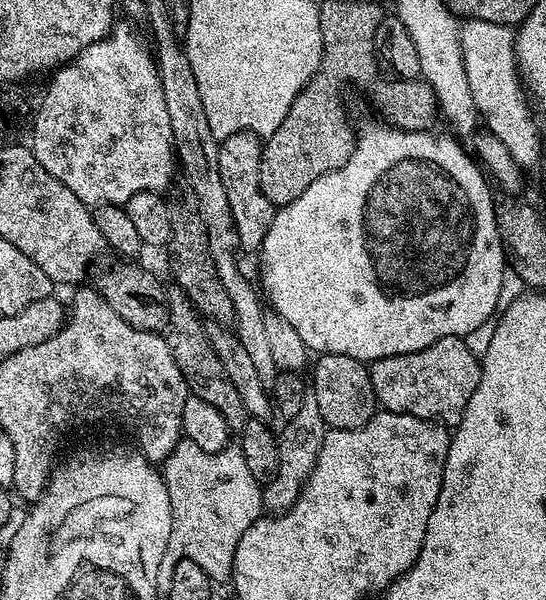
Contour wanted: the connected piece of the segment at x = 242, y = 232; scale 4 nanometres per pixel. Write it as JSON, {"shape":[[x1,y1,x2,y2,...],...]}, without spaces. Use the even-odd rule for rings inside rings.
{"shape":[[238,132,231,134,229,138,225,138,219,145,219,153,217,154,217,170,221,170,221,183,225,186,225,195,229,198,229,210,233,214,233,222,237,226,237,238,239,239,239,247,245,253,251,252,251,256,245,254,239,256,239,269,241,274,245,274,245,278,254,281,259,276,259,249,263,247,263,239,267,233,267,228,273,222,277,211,276,205,269,202,269,198,265,198,265,194,261,194,259,189,259,171,261,170,261,154,263,146,260,137,254,132]]}

